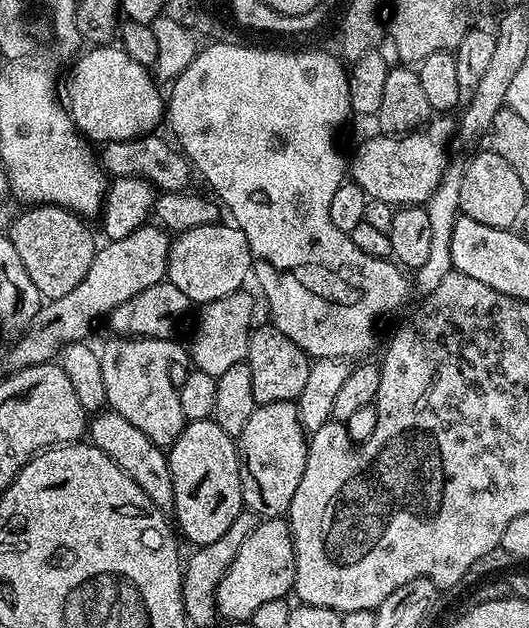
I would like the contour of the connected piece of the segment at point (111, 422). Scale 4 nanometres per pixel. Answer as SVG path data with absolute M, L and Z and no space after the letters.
M105 408L91 418L86 433L91 444L97 445L121 471L128 473L130 479L134 479L134 483L138 483L138 487L142 487L142 491L146 495L150 495L150 499L159 509L165 511L172 509L174 479L170 475L168 454L161 446L146 439L146 435L142 435L142 431L138 431L138 427L134 427L134 423L122 419L122 415L118 415L110 408Z

